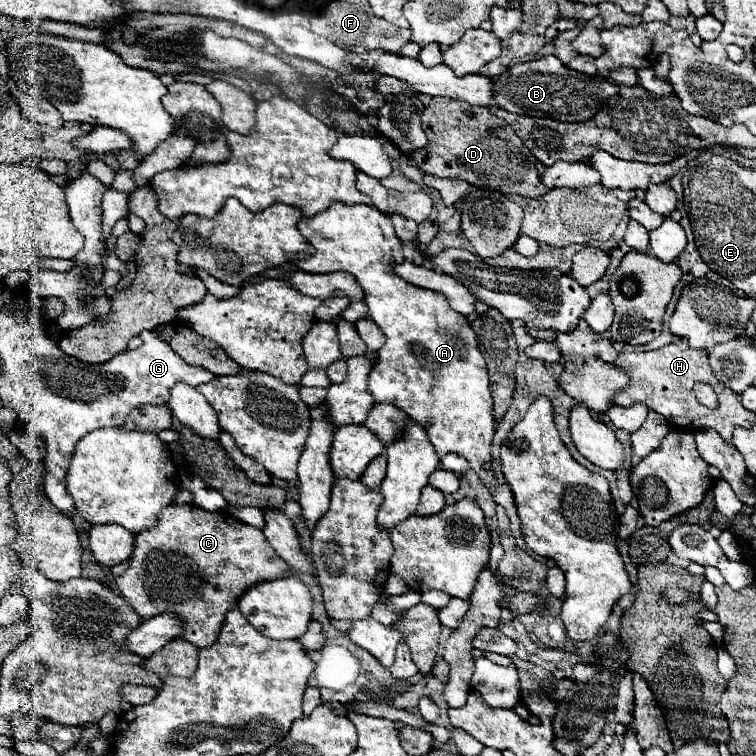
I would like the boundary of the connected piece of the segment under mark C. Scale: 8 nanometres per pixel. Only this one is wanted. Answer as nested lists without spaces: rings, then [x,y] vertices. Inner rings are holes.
[[[167,505],[157,515],[153,529],[143,529],[135,535],[135,551],[129,559],[129,569],[117,577],[117,589],[139,613],[141,619],[149,619],[161,613],[177,613],[185,619],[185,641],[199,649],[217,641],[225,613],[237,605],[239,597],[253,585],[263,581],[281,579],[287,575],[285,561],[269,545],[263,531],[241,523],[227,511],[211,513],[195,505]]]

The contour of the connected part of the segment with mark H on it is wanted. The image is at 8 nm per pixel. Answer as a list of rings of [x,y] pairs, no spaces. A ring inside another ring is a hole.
[[[685,339],[669,343],[657,351],[621,353],[617,357],[615,367],[621,367],[621,371],[629,375],[629,385],[613,397],[613,405],[631,407],[635,403],[645,403],[649,409],[661,413],[673,427],[677,425],[679,429],[687,429],[687,431],[691,431],[691,427],[693,429],[711,427],[727,443],[731,441],[731,433],[735,427],[749,429],[755,425],[755,415],[741,405],[739,395],[733,393],[727,385],[721,385],[721,381],[717,381],[717,377],[713,375],[713,369],[709,367],[709,361],[707,361],[707,351],[693,349]],[[699,381],[709,383],[713,391],[717,393],[717,399],[719,399],[717,409],[709,409],[695,399],[693,385]]]

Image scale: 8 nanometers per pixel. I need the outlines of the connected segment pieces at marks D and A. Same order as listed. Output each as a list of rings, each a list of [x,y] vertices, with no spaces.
[[[433,97],[423,111],[423,129],[429,143],[425,149],[413,151],[411,157],[421,171],[435,177],[463,179],[471,185],[487,187],[503,195],[525,197],[541,197],[555,187],[589,187],[601,181],[597,169],[589,163],[557,161],[551,167],[541,165],[509,125],[489,115],[487,109],[471,107],[465,101]]]
[[[335,201],[335,205],[313,217],[301,217],[297,229],[315,247],[315,253],[309,259],[293,261],[293,265],[307,273],[343,271],[353,275],[365,293],[369,319],[385,333],[387,343],[379,349],[379,363],[372,367],[369,374],[369,391],[373,399],[377,403],[393,403],[411,419],[425,425],[439,457],[457,453],[469,461],[473,471],[479,471],[491,461],[495,417],[491,413],[493,399],[489,391],[485,359],[479,351],[477,337],[469,321],[449,306],[447,297],[442,293],[410,284],[393,272],[391,265],[405,261],[403,249],[391,219],[379,209],[373,209],[371,205],[345,205],[343,201]]]

